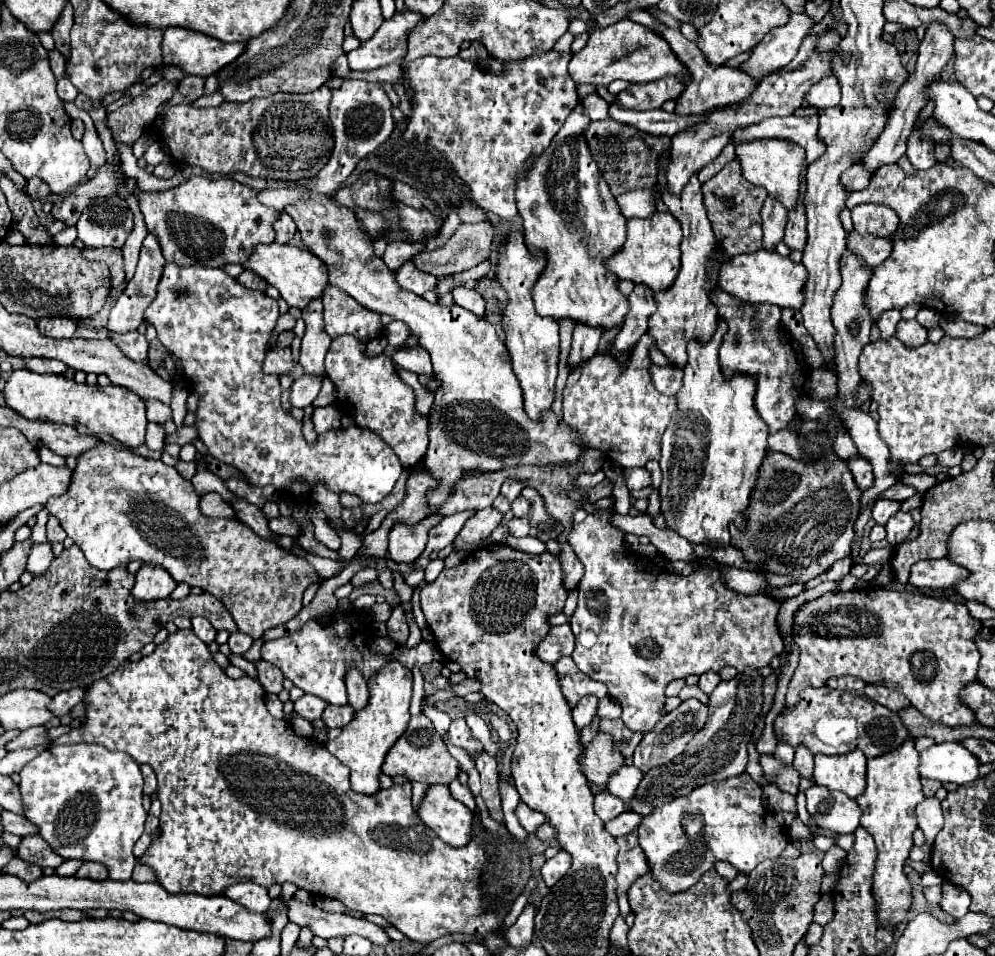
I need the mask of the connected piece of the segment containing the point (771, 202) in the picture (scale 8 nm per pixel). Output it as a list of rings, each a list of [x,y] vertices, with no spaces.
[[[768,196],[764,200],[764,206],[762,206],[764,248],[774,250],[774,246],[782,240],[784,228],[786,228],[786,214],[788,214],[788,210],[774,196]]]

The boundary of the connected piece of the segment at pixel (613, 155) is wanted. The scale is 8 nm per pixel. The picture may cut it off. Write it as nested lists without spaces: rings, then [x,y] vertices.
[[[612,118],[590,122],[588,130],[584,130],[582,136],[586,138],[590,152],[596,156],[596,164],[602,176],[606,178],[612,196],[620,196],[624,194],[624,190],[632,190],[632,188],[654,186],[660,168],[660,154],[670,150],[668,136],[650,136],[650,134],[642,136],[640,130],[632,126],[624,126],[620,122],[612,122]]]

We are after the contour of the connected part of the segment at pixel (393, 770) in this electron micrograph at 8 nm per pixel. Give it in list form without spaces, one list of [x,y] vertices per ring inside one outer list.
[[[418,714],[418,716],[410,718],[406,732],[388,750],[386,760],[382,764],[382,772],[388,776],[400,774],[400,776],[408,778],[410,782],[418,780],[424,784],[450,784],[460,772],[460,764],[456,758],[450,756],[446,744],[442,742],[442,736],[436,732],[434,724],[424,714]]]

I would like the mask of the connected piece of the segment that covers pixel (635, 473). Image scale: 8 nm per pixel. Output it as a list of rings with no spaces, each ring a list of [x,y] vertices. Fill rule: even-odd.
[[[630,468],[630,470],[624,470],[623,474],[630,492],[642,490],[652,484],[652,478],[646,468]]]

